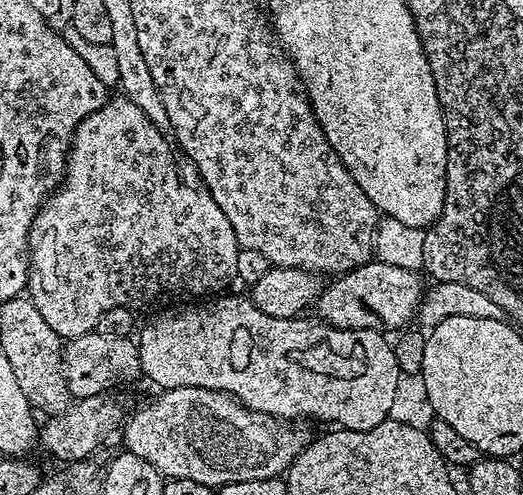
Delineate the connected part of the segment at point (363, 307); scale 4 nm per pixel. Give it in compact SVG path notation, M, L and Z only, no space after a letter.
M379 261L364 263L355 267L353 271L345 271L344 274L335 276L332 284L325 286L320 295L316 298L314 311L323 322L329 323L332 327L342 329L366 329L367 331L383 332L384 327L389 327L392 333L407 328L411 319L417 318L420 309L420 300L424 298L426 283L420 280L420 271L401 269L399 265L386 265Z

